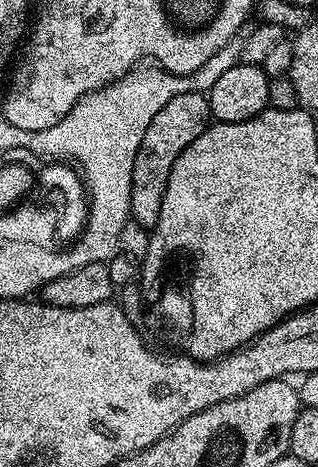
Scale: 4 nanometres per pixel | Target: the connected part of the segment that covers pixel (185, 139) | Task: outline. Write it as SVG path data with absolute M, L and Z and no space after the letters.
M201 91L180 93L152 117L148 129L144 129L140 149L136 149L136 161L132 165L132 197L130 198L130 217L141 227L152 229L160 221L160 205L164 205L164 193L168 189L168 177L172 165L192 145L200 133L211 126L209 98Z

